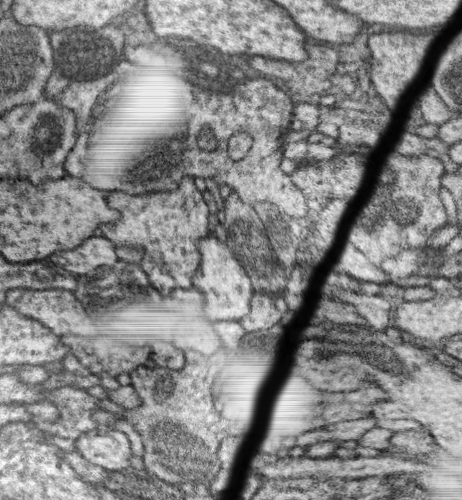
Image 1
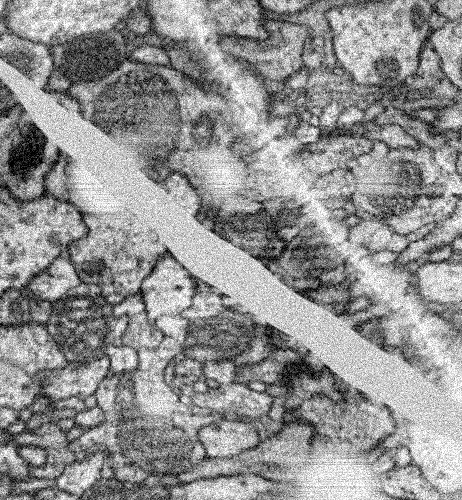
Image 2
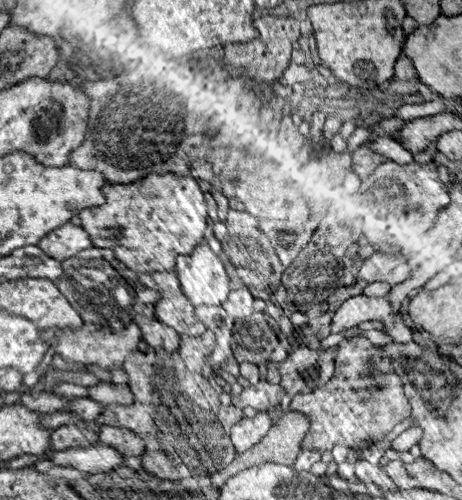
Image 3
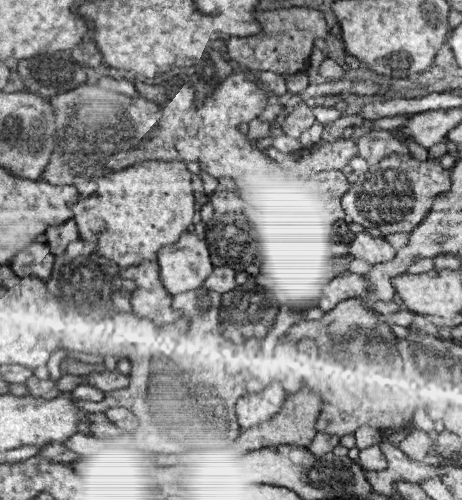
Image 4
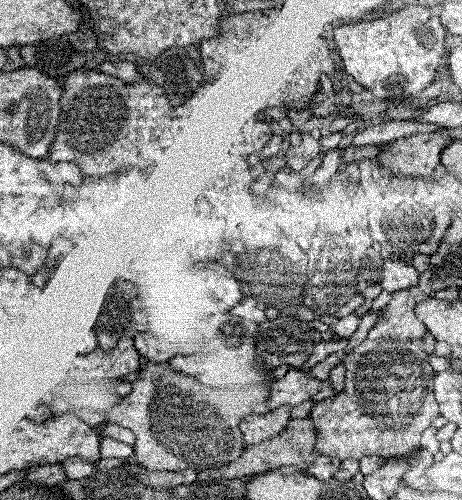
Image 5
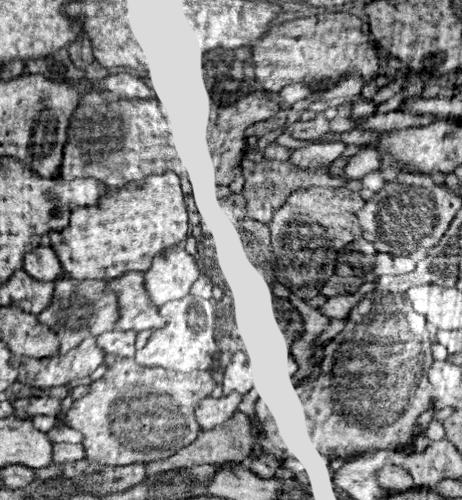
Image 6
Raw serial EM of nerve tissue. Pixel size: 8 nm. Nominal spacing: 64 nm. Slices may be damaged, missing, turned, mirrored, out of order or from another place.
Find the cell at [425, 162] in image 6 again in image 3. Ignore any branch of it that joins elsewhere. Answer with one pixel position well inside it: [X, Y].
[416, 136]

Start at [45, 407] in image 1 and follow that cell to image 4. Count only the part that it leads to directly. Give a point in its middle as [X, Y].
[167, 383]

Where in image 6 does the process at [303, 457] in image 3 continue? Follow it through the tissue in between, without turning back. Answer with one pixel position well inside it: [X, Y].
[263, 466]

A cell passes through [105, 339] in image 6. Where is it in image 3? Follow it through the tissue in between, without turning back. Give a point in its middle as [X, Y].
[154, 333]

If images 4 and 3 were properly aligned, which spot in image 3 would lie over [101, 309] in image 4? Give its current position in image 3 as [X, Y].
[119, 310]

